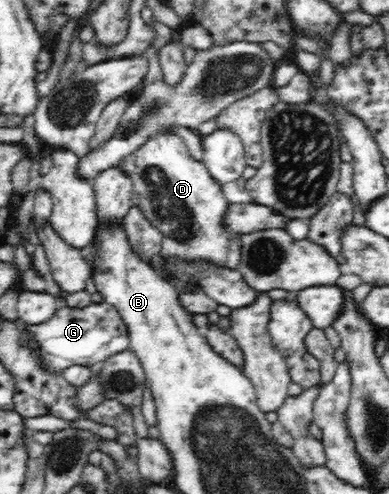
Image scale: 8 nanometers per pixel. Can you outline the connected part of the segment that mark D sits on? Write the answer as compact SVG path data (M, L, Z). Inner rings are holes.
M172 129L149 138L136 151L122 158L114 168L126 172L133 180L130 193L131 206L138 206L150 224L162 232L160 257L185 259L186 262L201 262L203 259L229 269L235 269L240 263L241 236L234 234L232 230L226 230L225 214L229 204L222 194L222 187L210 175L203 161L196 161L190 156L186 143L180 136L174 134Z

